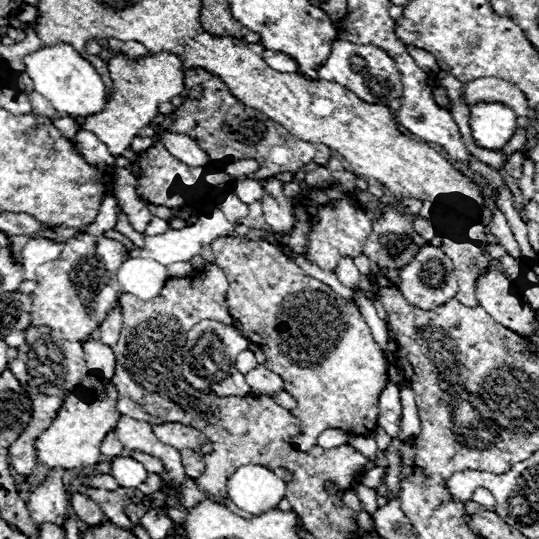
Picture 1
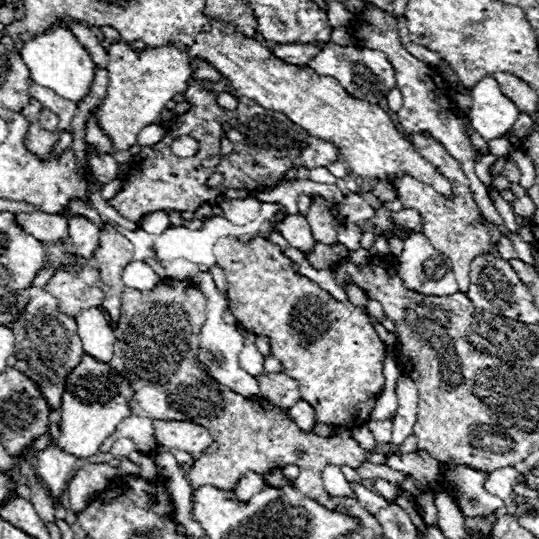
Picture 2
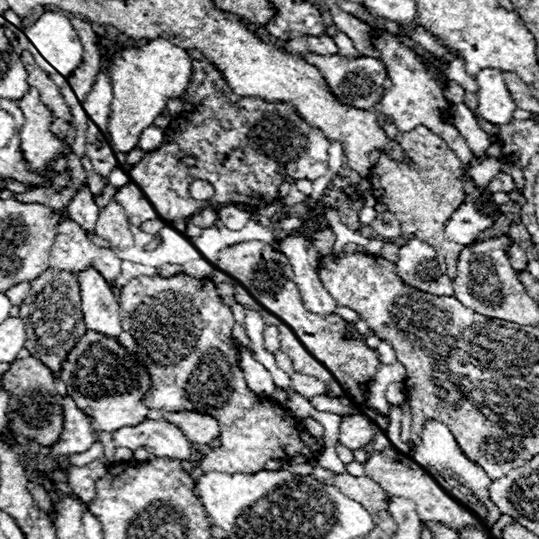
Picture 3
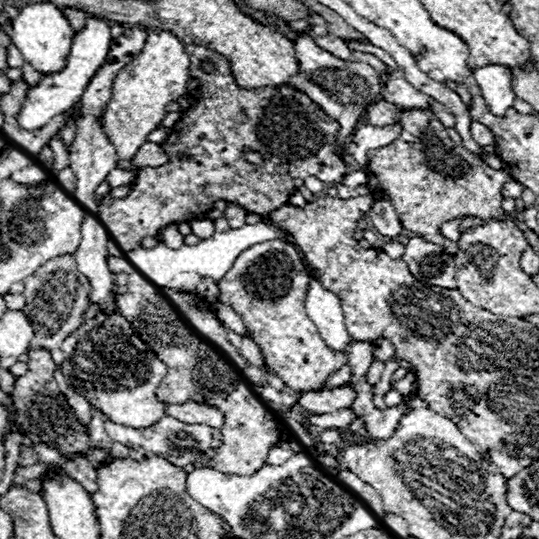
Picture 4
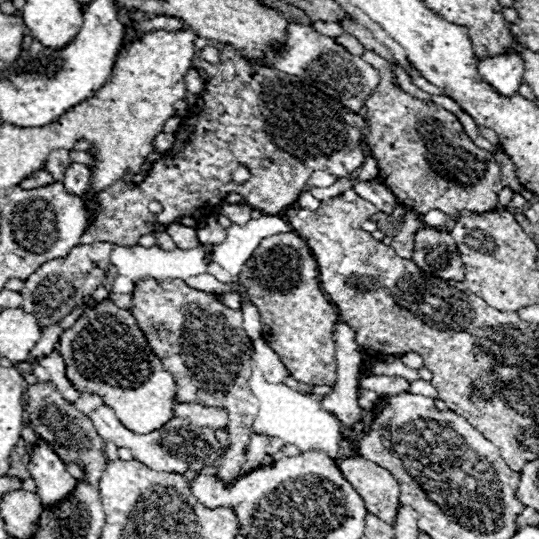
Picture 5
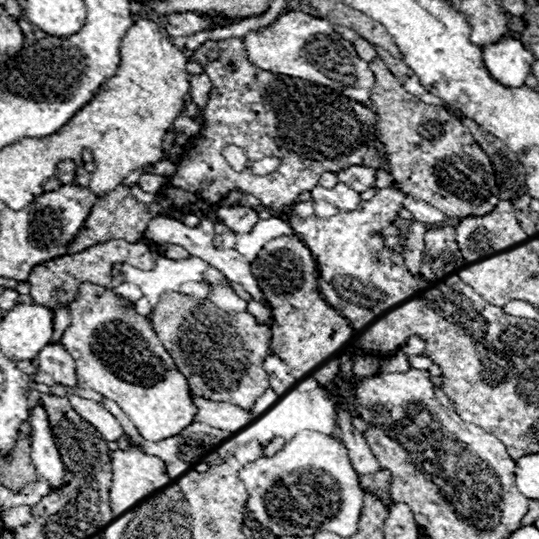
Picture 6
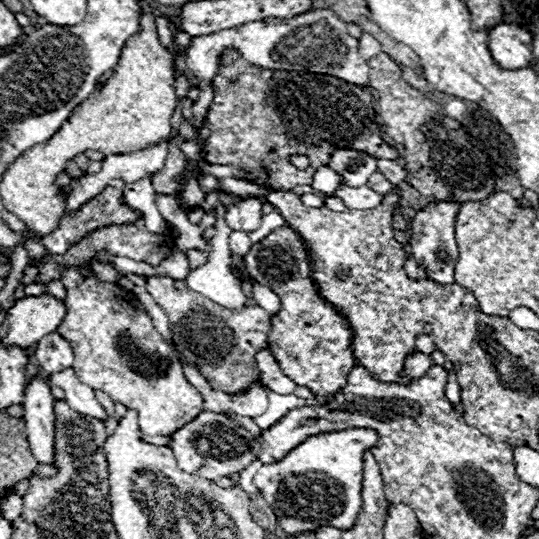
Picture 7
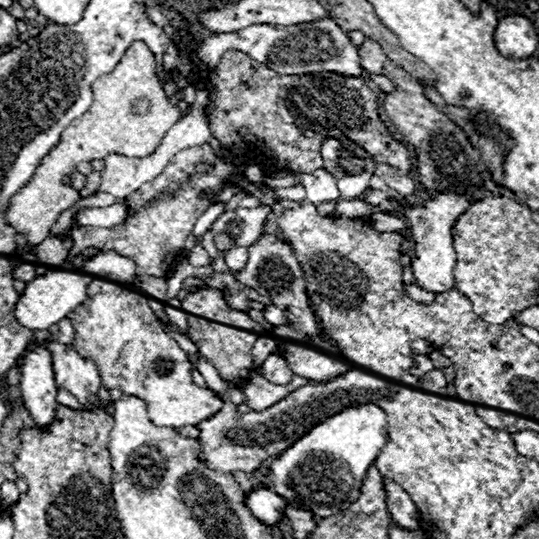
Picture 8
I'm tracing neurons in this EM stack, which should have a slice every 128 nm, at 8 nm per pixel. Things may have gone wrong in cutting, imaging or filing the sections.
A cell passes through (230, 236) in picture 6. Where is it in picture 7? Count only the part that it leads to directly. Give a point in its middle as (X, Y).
(240, 244)

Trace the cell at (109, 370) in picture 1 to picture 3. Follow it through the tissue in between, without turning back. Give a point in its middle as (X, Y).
(101, 313)

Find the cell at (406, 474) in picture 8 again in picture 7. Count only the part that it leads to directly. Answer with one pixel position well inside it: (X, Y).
(464, 486)

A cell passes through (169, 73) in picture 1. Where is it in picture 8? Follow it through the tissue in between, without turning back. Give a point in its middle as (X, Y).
(130, 113)

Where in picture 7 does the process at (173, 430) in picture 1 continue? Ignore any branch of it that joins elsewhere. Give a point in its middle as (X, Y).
(253, 402)

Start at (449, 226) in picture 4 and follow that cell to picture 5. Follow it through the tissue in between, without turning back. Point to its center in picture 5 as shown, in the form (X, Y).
(434, 219)

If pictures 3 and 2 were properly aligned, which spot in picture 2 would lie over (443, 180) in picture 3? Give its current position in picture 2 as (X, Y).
(448, 175)

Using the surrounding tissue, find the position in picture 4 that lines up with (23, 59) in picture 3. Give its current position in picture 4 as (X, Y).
(10, 72)

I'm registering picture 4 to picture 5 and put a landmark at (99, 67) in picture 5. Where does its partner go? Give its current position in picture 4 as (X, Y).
(91, 75)

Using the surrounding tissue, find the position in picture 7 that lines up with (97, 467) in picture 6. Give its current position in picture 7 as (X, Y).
(93, 460)

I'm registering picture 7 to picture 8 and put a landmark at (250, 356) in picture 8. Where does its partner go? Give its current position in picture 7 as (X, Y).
(248, 364)

